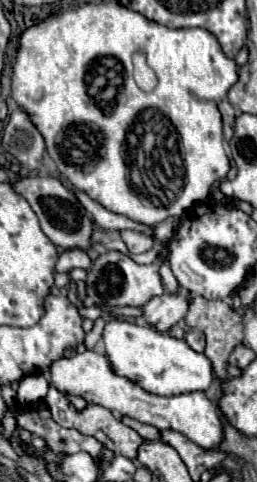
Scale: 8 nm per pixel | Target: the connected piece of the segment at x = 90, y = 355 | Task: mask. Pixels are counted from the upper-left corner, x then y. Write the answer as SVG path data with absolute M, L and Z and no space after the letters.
M94 350L74 354L70 358L60 358L50 364L50 384L68 396L82 396L88 404L100 404L118 416L130 416L134 420L152 424L160 430L176 430L196 442L202 448L216 448L222 440L222 420L218 408L206 398L204 392L176 394L176 396L158 396L140 390L136 382L120 378L108 366L108 358Z

